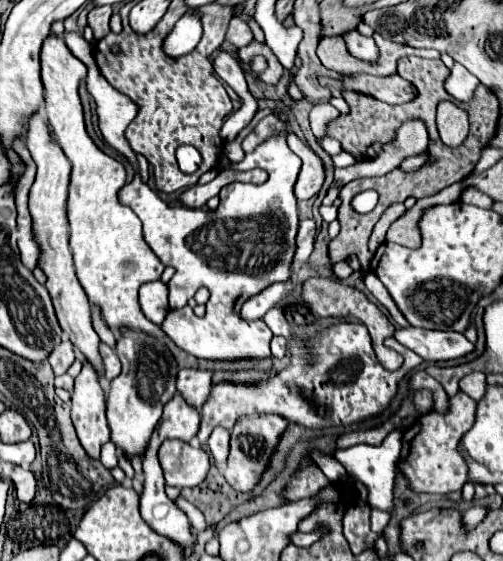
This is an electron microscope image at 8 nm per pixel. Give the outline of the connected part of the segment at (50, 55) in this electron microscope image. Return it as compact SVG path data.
M48 36L44 40L42 46L42 82L44 82L44 90L46 90L46 116L48 122L56 134L56 140L60 144L60 148L64 150L64 154L68 156L68 160L72 162L72 174L70 174L70 188L68 188L68 200L66 200L66 218L70 224L70 248L74 252L74 264L76 264L76 274L78 280L88 296L88 300L92 304L98 304L102 310L102 316L106 320L106 324L110 324L110 328L118 330L122 326L130 326L130 328L140 328L142 332L150 332L158 338L166 338L164 332L160 332L160 326L152 324L140 310L138 306L138 288L140 284L146 284L150 280L158 280L164 264L158 260L158 256L152 252L152 248L144 242L142 238L142 222L138 220L138 216L124 206L118 200L118 192L120 188L126 184L126 168L110 158L108 154L104 154L88 136L86 132L86 124L84 124L84 108L82 108L82 100L78 94L80 82L86 78L88 68L84 62L80 62L64 44L64 40L56 38L56 36Z

